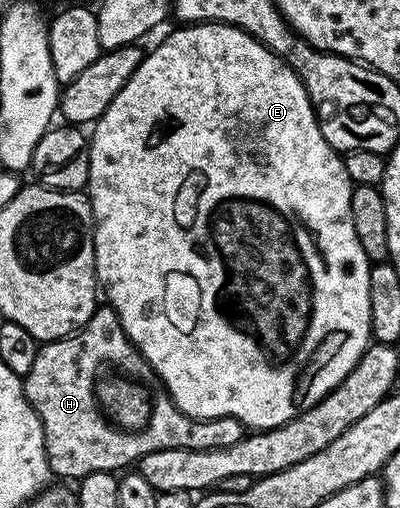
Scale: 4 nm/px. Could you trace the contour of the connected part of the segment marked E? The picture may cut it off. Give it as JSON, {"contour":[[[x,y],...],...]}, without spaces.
{"contour":[[[197,22],[184,24],[173,34],[168,34],[152,51],[145,53],[138,64],[137,70],[122,85],[122,90],[110,101],[109,107],[102,112],[90,130],[90,172],[86,197],[92,203],[92,220],[96,228],[94,236],[94,256],[96,257],[96,281],[99,289],[106,297],[107,305],[111,306],[118,320],[122,320],[122,328],[126,336],[136,345],[140,355],[148,361],[151,373],[157,374],[164,381],[163,389],[172,397],[172,403],[186,416],[191,418],[237,418],[246,428],[253,431],[278,428],[290,420],[294,420],[304,410],[323,400],[338,384],[346,380],[346,376],[358,364],[360,357],[373,341],[372,325],[370,324],[370,272],[372,266],[366,252],[362,252],[362,244],[354,236],[354,220],[350,220],[350,196],[354,183],[348,179],[343,157],[327,142],[320,131],[320,123],[316,116],[316,107],[308,97],[304,87],[304,79],[288,67],[287,62],[271,50],[263,46],[252,34],[247,34],[242,28],[231,26],[225,22]]]}

